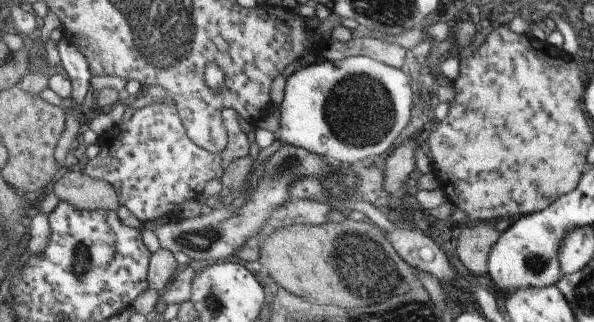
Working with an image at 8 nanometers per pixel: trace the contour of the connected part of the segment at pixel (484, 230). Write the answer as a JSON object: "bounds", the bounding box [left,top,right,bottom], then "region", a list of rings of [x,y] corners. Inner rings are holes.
{"bounds":[456,222,499,276],"region":[[[480,222],[462,229],[456,242],[458,260],[473,275],[486,276],[487,255],[498,238],[499,234],[491,222]]]}

